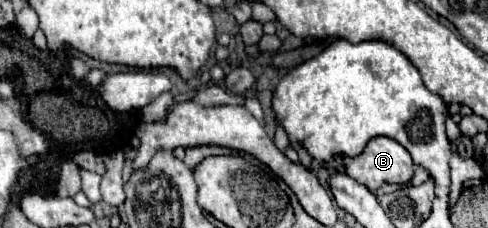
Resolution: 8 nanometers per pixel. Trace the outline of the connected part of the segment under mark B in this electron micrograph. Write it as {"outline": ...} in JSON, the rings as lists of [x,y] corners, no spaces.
{"outline":[[[372,138],[362,154],[344,158],[346,174],[358,184],[376,192],[382,184],[408,184],[412,178],[412,158],[404,146],[392,138]]]}

